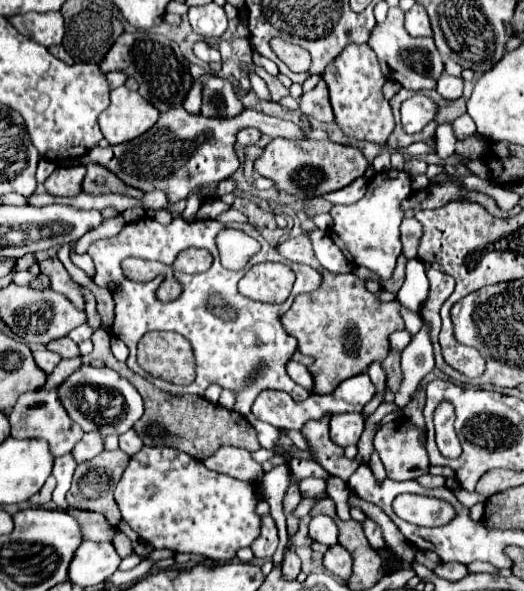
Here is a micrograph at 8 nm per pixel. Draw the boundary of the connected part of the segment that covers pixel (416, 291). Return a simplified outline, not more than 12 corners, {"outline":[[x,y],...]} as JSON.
{"outline":[[420,258],[406,266],[400,304],[418,312],[428,298],[426,266]]}

